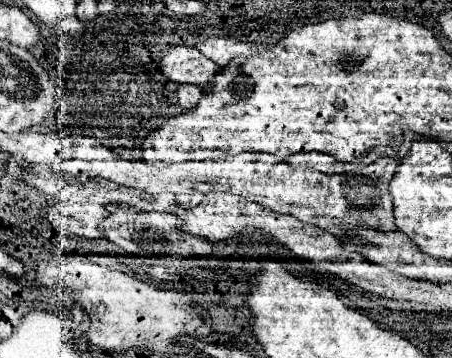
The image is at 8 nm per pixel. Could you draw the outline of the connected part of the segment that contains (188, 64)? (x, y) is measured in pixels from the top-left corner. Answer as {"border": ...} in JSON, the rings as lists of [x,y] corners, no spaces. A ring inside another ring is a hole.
{"border":[[[169,47],[161,63],[161,73],[167,79],[177,83],[191,83],[205,91],[211,91],[213,75],[219,71],[221,67],[195,47]]]}

